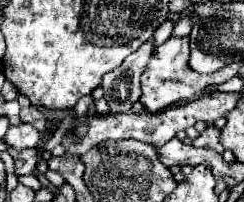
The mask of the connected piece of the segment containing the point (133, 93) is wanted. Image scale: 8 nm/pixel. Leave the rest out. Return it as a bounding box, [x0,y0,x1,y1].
[103,43,153,113]

